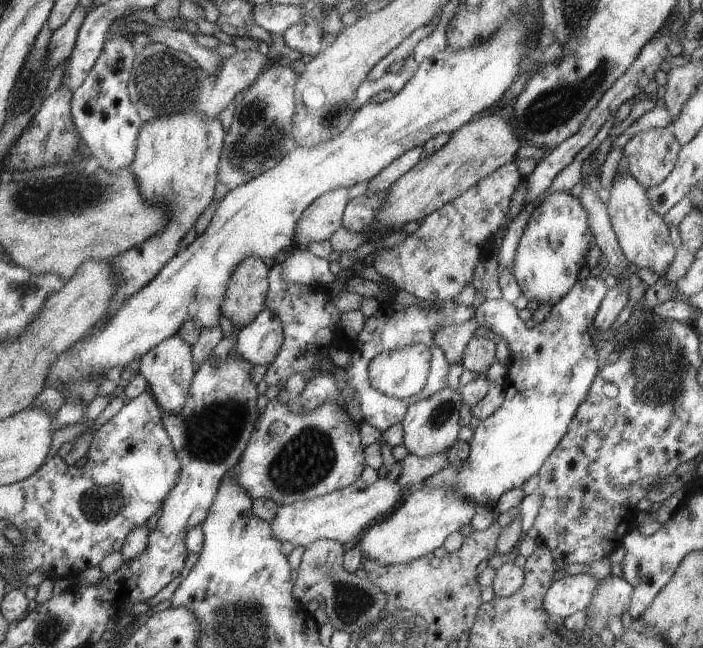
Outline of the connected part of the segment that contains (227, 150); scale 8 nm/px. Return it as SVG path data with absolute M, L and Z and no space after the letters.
M274 63L246 89L245 97L236 103L233 122L223 148L223 160L220 161L220 183L228 190L238 189L266 173L297 147L294 122L298 109L295 95L295 84L298 80L298 74L293 68Z

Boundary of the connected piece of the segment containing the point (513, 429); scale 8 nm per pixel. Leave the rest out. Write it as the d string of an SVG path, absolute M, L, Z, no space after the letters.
M603 276L580 280L562 301L552 306L550 315L543 322L536 323L533 328L526 327L525 322L518 316L519 310L507 299L486 299L484 304L478 306L475 317L479 326L486 328L490 336L492 333L501 336L508 344L510 365L507 367L503 383L504 402L492 416L481 420L473 430L474 435L468 442L470 454L462 466L447 464L440 468L424 480L424 488L428 486L439 489L444 486L444 490L456 490L476 504L494 506L503 494L520 488L543 468L547 458L566 436L571 421L574 420L579 406L587 400L587 394L595 382L594 378L597 377L598 356L594 350L593 336L590 336L590 326L593 326L594 314L599 312L598 308L606 300L607 292Z

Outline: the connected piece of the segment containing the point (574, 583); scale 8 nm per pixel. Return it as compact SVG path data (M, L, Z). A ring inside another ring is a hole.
M588 574L567 575L554 581L544 596L543 607L550 618L562 621L566 616L587 609L595 596L599 580Z

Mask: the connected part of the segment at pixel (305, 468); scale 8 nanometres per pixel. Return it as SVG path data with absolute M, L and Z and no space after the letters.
M275 398L267 403L239 464L233 468L230 473L234 474L238 484L248 492L252 500L264 498L279 505L289 505L296 501L323 497L358 481L360 472L364 470L364 454L358 430L354 428L350 415L338 403L326 402L314 412L300 414Z

